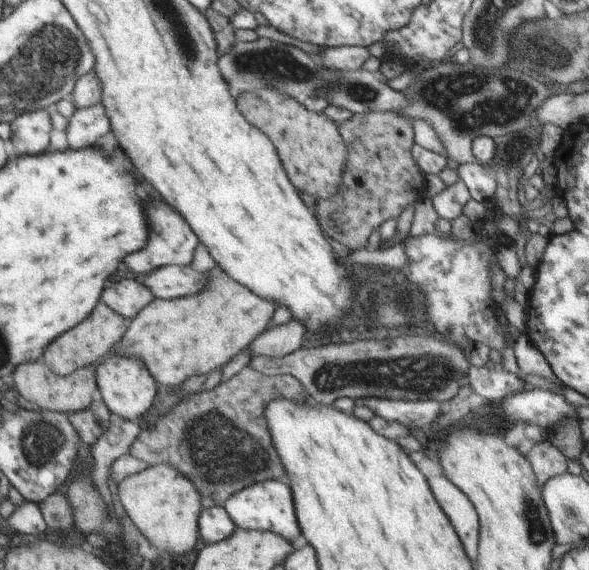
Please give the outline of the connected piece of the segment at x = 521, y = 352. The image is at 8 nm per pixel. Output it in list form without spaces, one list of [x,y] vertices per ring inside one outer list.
[[[525,332],[521,333],[512,349],[521,374],[536,374],[543,378],[558,380],[547,359],[541,354],[535,344],[527,338]]]

